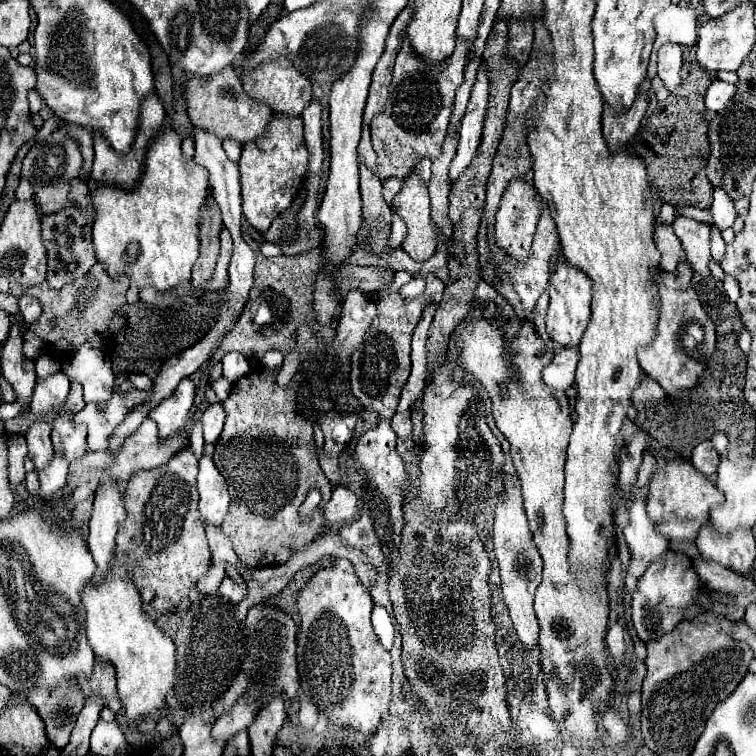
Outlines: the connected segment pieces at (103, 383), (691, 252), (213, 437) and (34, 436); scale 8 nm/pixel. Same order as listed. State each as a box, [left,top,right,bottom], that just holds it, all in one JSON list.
[[61,343,115,405],[673,215,711,277],[203,403,225,443],[25,419,53,469]]

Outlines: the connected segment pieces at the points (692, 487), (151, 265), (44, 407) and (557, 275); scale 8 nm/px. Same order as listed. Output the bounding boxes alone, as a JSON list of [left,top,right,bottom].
[[647,457,723,541],[91,129,209,291],[31,371,71,415],[545,259,591,347]]

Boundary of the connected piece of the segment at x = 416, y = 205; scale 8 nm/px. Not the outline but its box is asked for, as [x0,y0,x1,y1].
[393,169,439,263]

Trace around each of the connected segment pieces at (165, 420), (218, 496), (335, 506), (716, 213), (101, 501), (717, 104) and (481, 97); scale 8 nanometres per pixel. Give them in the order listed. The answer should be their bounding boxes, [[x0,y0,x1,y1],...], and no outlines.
[[151,379,195,439],[197,459,229,525],[323,485,357,525],[709,189,737,229],[87,479,125,579],[705,81,735,111],[451,67,489,181]]

